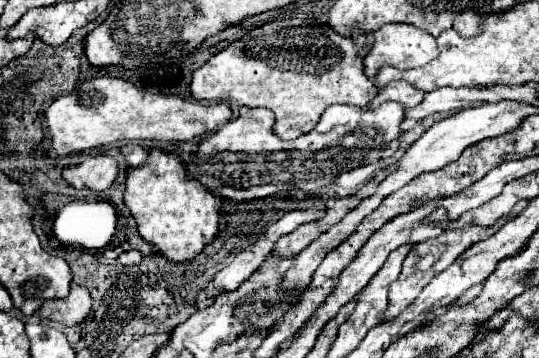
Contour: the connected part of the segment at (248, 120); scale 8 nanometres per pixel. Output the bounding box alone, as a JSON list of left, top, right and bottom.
[186,101,404,201]

